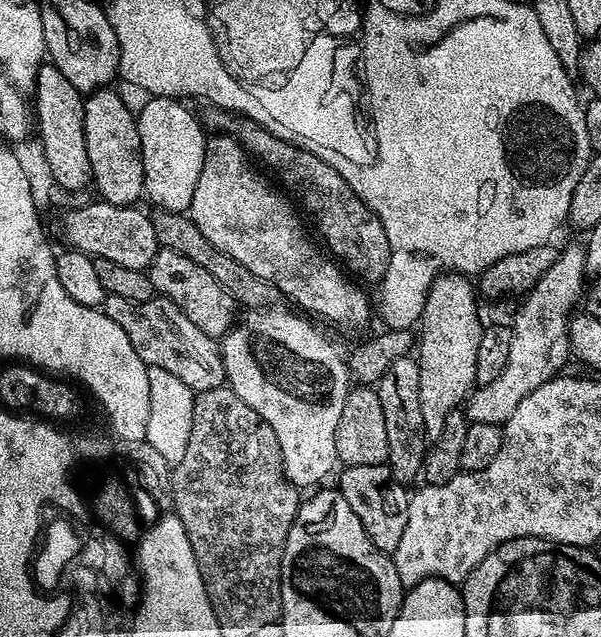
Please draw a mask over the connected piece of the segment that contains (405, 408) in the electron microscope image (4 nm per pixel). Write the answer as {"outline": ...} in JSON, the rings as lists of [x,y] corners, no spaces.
{"outline":[[[414,357],[397,359],[378,379],[376,390],[380,397],[380,409],[384,409],[384,426],[388,429],[388,466],[395,479],[403,485],[410,485],[414,478],[421,476],[426,462],[428,440],[424,429],[424,417],[420,414],[420,373],[418,360]]]}

